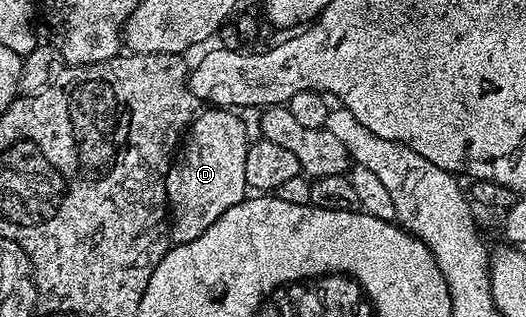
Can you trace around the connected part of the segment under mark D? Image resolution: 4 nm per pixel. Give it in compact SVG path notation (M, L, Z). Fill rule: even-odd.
M207 107L191 122L167 176L167 207L171 245L205 235L229 207L248 196L245 155L249 136L241 118L227 107Z

